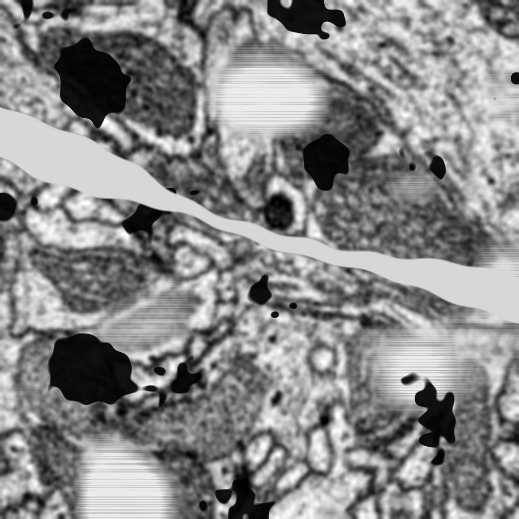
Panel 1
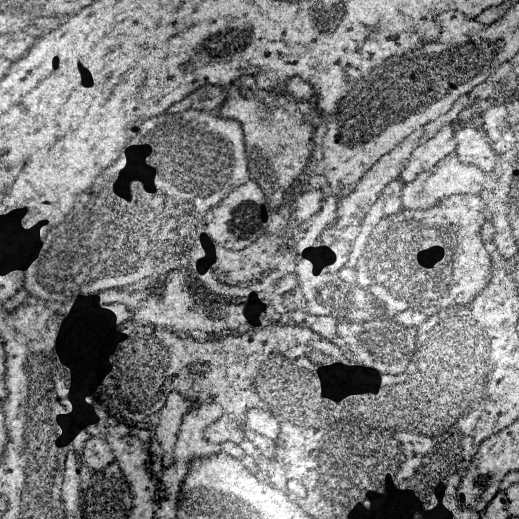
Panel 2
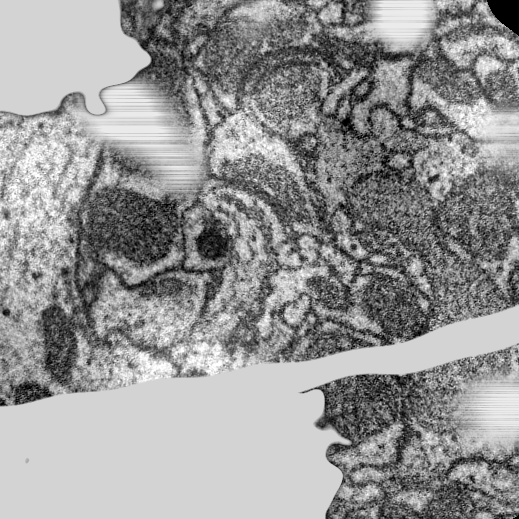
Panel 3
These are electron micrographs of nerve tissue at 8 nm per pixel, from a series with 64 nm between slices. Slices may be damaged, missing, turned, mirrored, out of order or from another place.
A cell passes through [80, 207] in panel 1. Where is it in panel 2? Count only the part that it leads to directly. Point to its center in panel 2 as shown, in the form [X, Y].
[425, 157]

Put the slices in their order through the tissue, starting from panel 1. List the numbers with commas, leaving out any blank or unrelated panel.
1, 2, 3

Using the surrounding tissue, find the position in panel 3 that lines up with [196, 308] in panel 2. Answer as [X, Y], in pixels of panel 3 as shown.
[265, 167]

